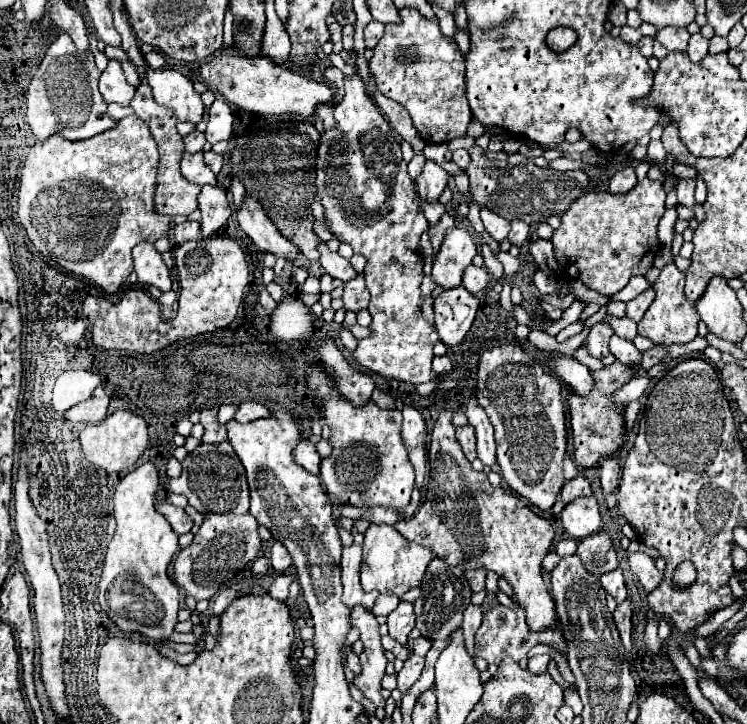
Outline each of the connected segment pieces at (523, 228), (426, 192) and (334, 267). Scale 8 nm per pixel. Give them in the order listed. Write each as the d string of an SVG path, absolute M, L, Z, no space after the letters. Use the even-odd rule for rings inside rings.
M513 219L511 221L511 231L509 231L509 241L517 247L521 247L527 239L529 239L529 233L531 233L531 225L527 225L525 221L521 219Z
M429 159L425 163L421 175L417 177L417 191L419 191L421 199L427 203L437 203L439 195L447 187L447 179L449 179L447 171Z
M321 243L321 265L323 265L323 269L331 275L331 277L335 277L335 279L341 279L343 283L347 283L347 281L351 281L351 279L355 279L359 273L351 267L351 263L349 263L349 259L343 259L339 253L331 253L327 247L325 247L325 243Z

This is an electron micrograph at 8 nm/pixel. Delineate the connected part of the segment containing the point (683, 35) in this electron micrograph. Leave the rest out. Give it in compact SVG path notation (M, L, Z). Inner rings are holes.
M659 27L657 41L661 41L661 45L667 51L685 51L689 41L689 31L685 27Z

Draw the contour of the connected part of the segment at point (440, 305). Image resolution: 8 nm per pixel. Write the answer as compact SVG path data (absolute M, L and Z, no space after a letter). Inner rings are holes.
M455 287L453 291L443 291L435 303L435 329L445 345L457 345L467 335L475 313L479 309L479 299L471 295L465 287Z

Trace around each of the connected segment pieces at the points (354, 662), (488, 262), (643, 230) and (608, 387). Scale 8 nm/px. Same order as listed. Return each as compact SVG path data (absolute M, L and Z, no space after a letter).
M350 645L345 646L346 654L346 667L349 668L355 675L361 673L362 668L359 660L359 656L356 655Z
M480 243L481 255L484 258L484 266L488 270L488 273L496 281L501 281L501 277L504 277L503 266L495 259L494 254L490 250L486 243Z
M643 179L635 185L633 191L625 195L611 193L587 193L577 199L561 217L561 227L553 231L553 245L557 261L565 267L567 277L583 281L587 287L599 291L601 295L613 295L621 291L633 275L645 275L645 271L653 265L655 253L659 249L657 239L657 223L665 213L665 191L661 181Z
M613 363L609 367L603 367L601 371L593 371L593 379L597 387L591 391L589 397L569 395L571 431L573 431L573 441L575 441L573 459L581 467L595 467L601 459L605 459L605 455L613 455L625 443L623 409L611 401L611 393L631 379L631 369L623 363Z

